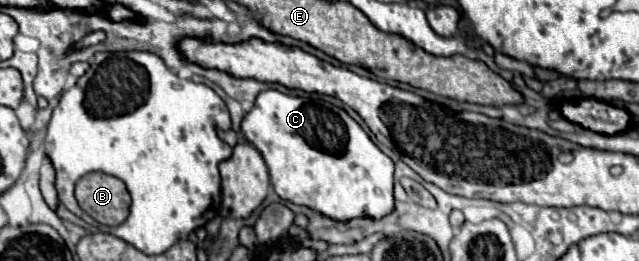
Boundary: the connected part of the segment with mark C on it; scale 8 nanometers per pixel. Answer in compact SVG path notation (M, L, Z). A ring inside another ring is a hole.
M275 89L263 91L255 99L253 109L245 115L241 131L243 139L263 155L271 175L271 185L283 201L309 207L341 223L361 217L383 219L385 215L393 213L393 161L369 139L369 135L361 129L357 121L353 121L343 109L331 105L329 101L313 101L297 95L285 95Z

